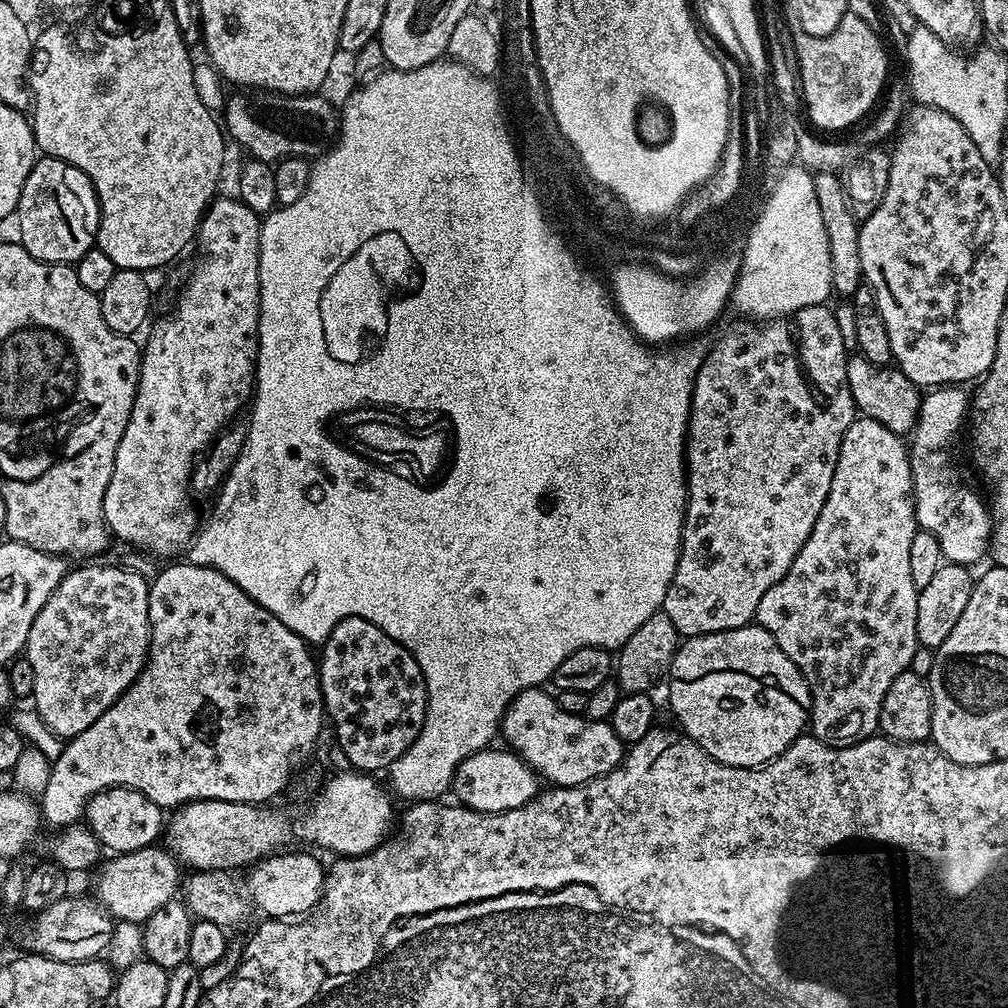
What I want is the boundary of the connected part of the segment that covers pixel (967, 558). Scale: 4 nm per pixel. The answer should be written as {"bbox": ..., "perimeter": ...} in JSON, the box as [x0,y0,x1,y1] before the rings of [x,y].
{"bbox":[908,386,992,566],"perimeter":[[[937,386],[921,399],[920,412],[916,416],[916,426],[910,433],[908,457],[912,467],[912,499],[916,502],[916,523],[942,546],[942,554],[949,564],[973,566],[987,557],[992,542],[992,514],[989,505],[964,481],[956,460],[952,457],[952,447],[960,427],[965,427],[970,416],[970,396],[960,386]]]}

